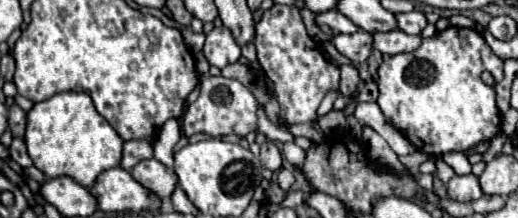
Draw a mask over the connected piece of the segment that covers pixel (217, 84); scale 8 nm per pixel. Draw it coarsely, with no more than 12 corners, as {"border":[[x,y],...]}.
{"border":[[204,77],[186,137],[256,131],[258,103],[236,79]]}

